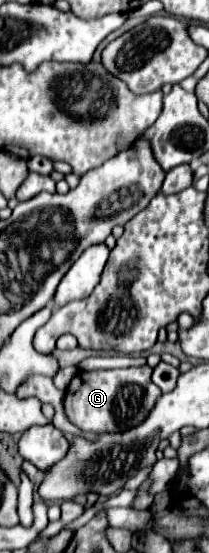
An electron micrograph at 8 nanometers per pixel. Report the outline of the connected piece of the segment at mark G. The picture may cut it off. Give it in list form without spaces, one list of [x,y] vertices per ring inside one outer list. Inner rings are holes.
[[[128,367],[110,371],[78,371],[64,397],[64,413],[80,431],[126,431],[142,423],[162,391],[152,383],[152,367]]]

